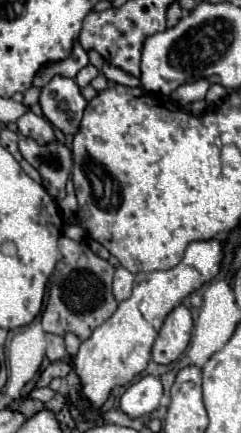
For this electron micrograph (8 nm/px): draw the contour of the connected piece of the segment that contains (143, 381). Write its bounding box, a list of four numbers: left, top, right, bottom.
[120,376,162,416]

